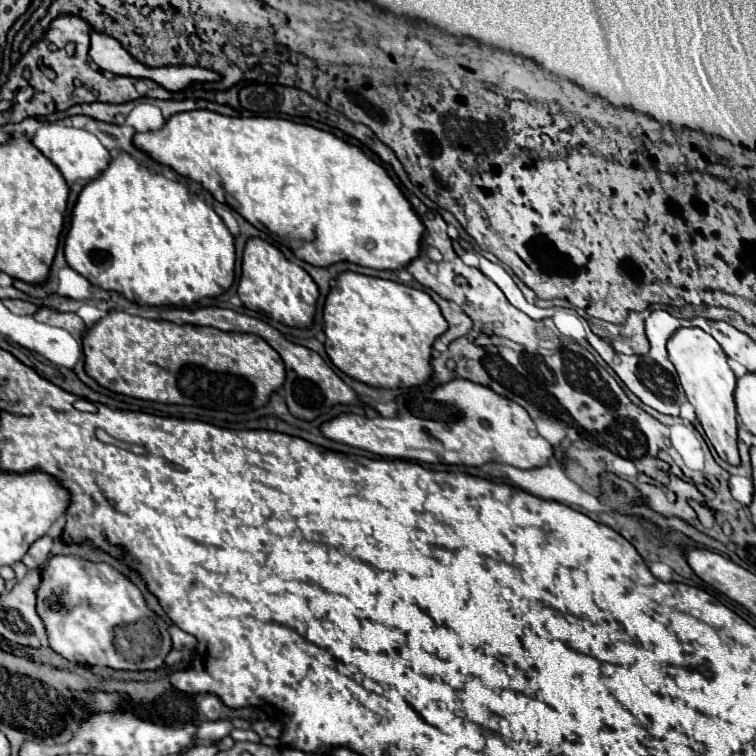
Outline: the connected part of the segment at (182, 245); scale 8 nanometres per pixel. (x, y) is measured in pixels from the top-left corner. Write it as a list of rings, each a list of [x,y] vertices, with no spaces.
[[[127,153],[115,155],[111,159],[109,167],[95,181],[87,183],[83,187],[83,191],[79,193],[79,199],[75,203],[75,209],[73,209],[71,229],[67,231],[67,237],[65,237],[65,259],[67,259],[69,267],[75,269],[77,273],[81,273],[91,285],[97,285],[105,291],[121,293],[127,301],[143,305],[143,307],[145,305],[147,307],[191,307],[191,305],[199,303],[205,297],[219,297],[235,281],[235,243],[233,243],[233,235],[229,233],[229,229],[225,227],[221,217],[209,205],[205,205],[197,195],[189,193],[185,185],[181,185],[177,181],[171,181],[171,179],[165,179],[161,175],[153,175],[149,169],[141,167]]]

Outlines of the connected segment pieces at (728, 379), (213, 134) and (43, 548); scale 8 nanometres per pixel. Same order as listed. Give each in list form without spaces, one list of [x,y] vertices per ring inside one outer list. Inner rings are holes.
[[[689,327],[673,333],[673,337],[667,343],[667,351],[669,359],[673,361],[679,373],[685,395],[689,403],[695,407],[697,419],[705,429],[705,435],[715,447],[717,455],[731,465],[739,465],[741,459],[737,451],[737,409],[733,399],[735,375],[727,365],[727,355],[723,353],[721,345],[703,329]]]
[[[199,109],[175,113],[157,131],[135,133],[133,145],[153,161],[201,183],[219,203],[227,203],[259,231],[265,227],[281,241],[293,241],[295,257],[305,263],[331,267],[337,261],[349,261],[363,267],[395,271],[419,255],[425,227],[409,201],[381,165],[333,133],[287,119],[259,116],[241,119]],[[367,241],[375,243],[371,253],[365,251]]]
[[[49,535],[37,539],[37,541],[29,547],[27,555],[23,557],[23,565],[25,565],[27,569],[41,569],[41,567],[45,565],[47,557],[49,557],[51,545],[53,545],[53,539],[51,539]]]

